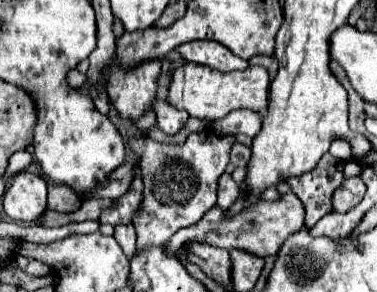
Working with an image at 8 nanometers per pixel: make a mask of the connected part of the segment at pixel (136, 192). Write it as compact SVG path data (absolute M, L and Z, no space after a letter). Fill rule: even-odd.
M136 177L132 181L132 189L122 195L118 199L118 205L106 213L102 213L102 219L100 223L110 223L110 225L132 225L134 223L134 217L138 215L140 207L142 207L142 195L144 191L144 185L142 185L142 179Z

